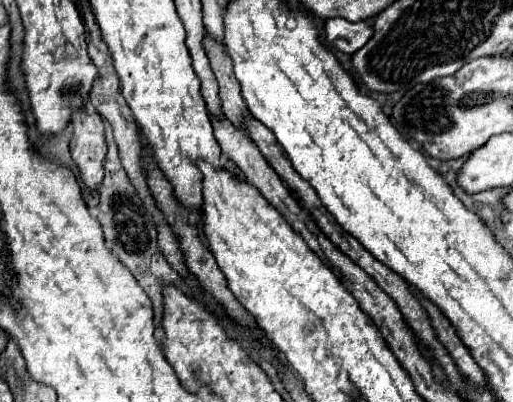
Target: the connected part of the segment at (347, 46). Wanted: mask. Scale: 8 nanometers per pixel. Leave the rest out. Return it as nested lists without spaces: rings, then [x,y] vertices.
[[[341,17],[325,21],[325,45],[335,47],[347,55],[353,55],[357,49],[361,49],[371,39],[371,35],[373,29],[369,21],[351,23]]]

